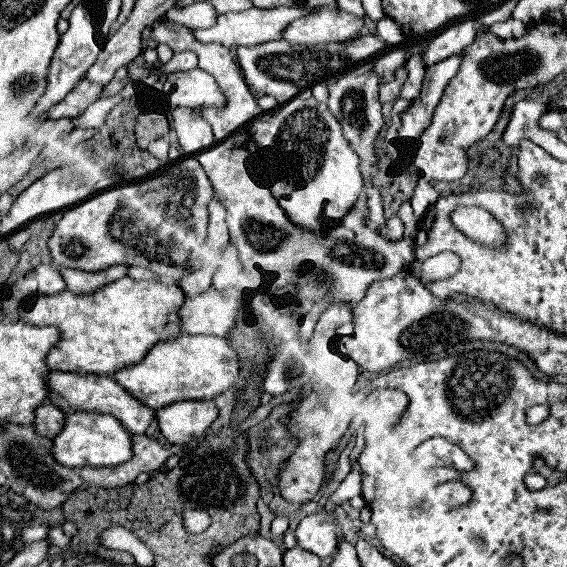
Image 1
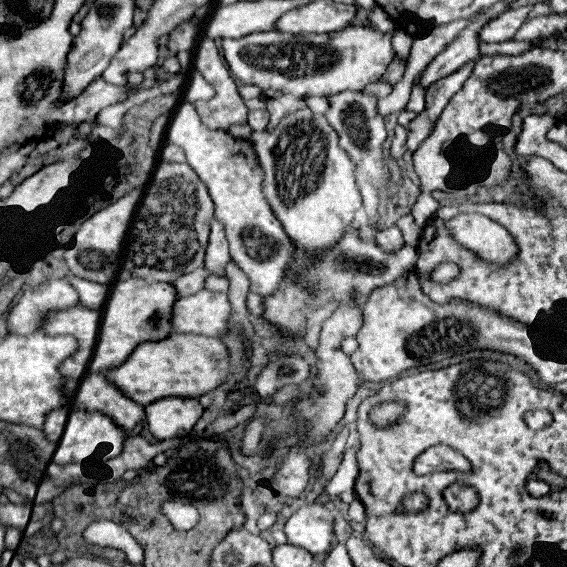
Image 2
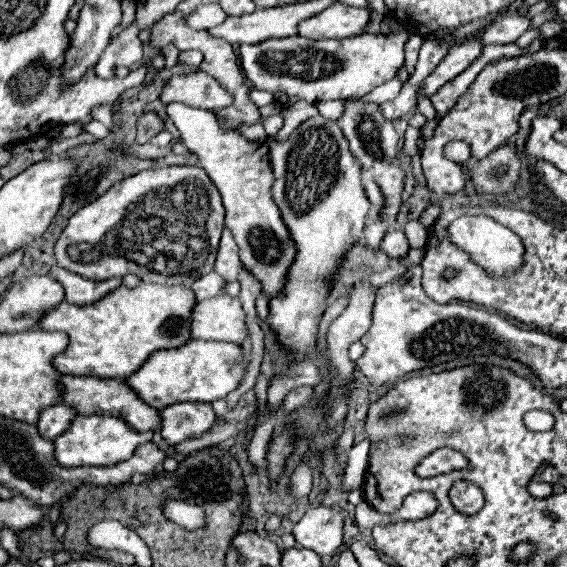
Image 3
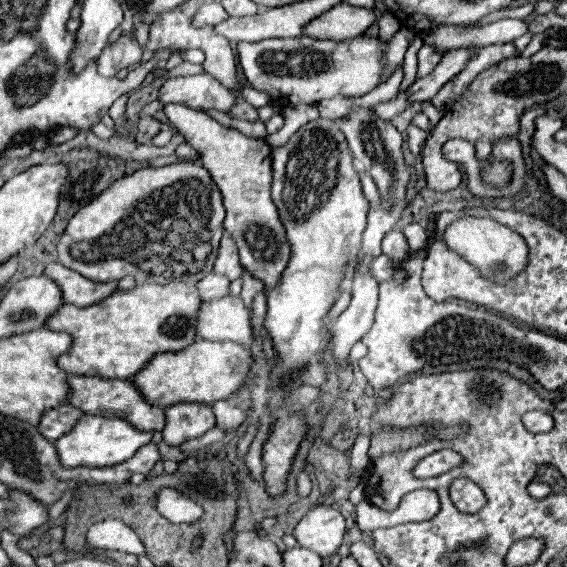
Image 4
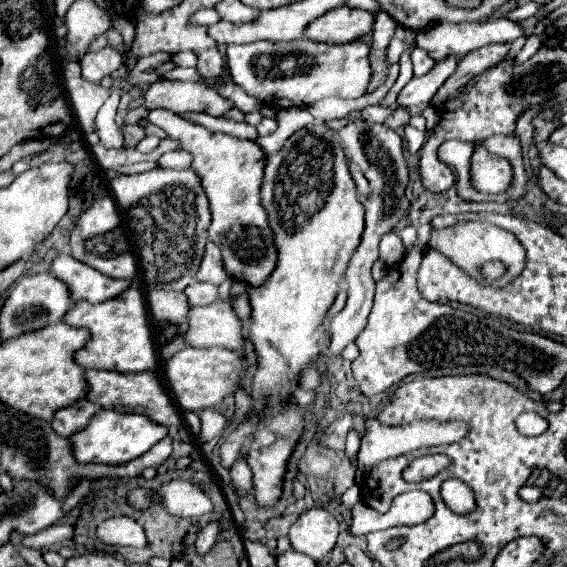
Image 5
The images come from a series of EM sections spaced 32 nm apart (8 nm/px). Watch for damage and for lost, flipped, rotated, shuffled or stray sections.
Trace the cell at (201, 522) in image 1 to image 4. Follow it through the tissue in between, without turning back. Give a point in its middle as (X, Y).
(179, 510)

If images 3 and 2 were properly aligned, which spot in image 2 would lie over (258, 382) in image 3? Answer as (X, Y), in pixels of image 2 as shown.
(248, 378)

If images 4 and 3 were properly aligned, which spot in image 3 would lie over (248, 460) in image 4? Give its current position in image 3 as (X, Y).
(248, 460)

